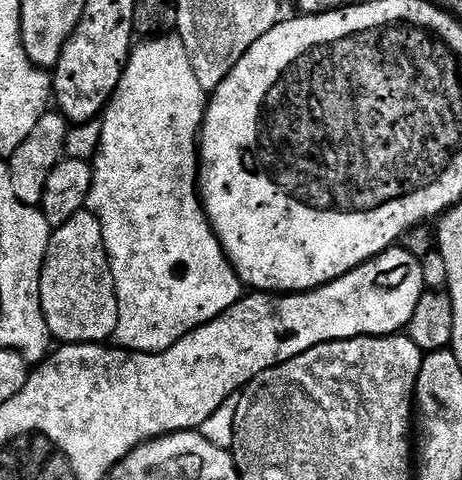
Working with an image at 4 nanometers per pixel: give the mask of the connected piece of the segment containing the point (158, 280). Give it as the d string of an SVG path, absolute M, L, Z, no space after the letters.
M157 35L155 38L145 39L143 42L137 43L133 47L129 57L128 64L124 67L124 73L120 79L120 84L116 88L116 95L108 101L108 107L102 114L101 140L100 146L94 157L94 168L97 173L112 172L112 228L110 224L110 263L112 266L112 277L116 283L116 297L118 298L118 326L116 327L115 343L119 347L130 352L166 352L169 348L173 348L186 334L190 334L196 328L201 328L204 324L209 324L212 320L217 320L222 313L234 307L237 302L242 299L242 285L240 277L232 268L232 264L228 260L228 255L224 252L224 247L220 245L220 239L217 238L215 230L212 228L211 221L208 220L208 213L204 211L204 202L200 191L200 149L198 147L202 139L202 129L204 126L204 114L206 111L206 93L202 86L198 86L198 78L194 74L194 70L190 66L190 58L186 54L186 46L180 41L179 35Z

